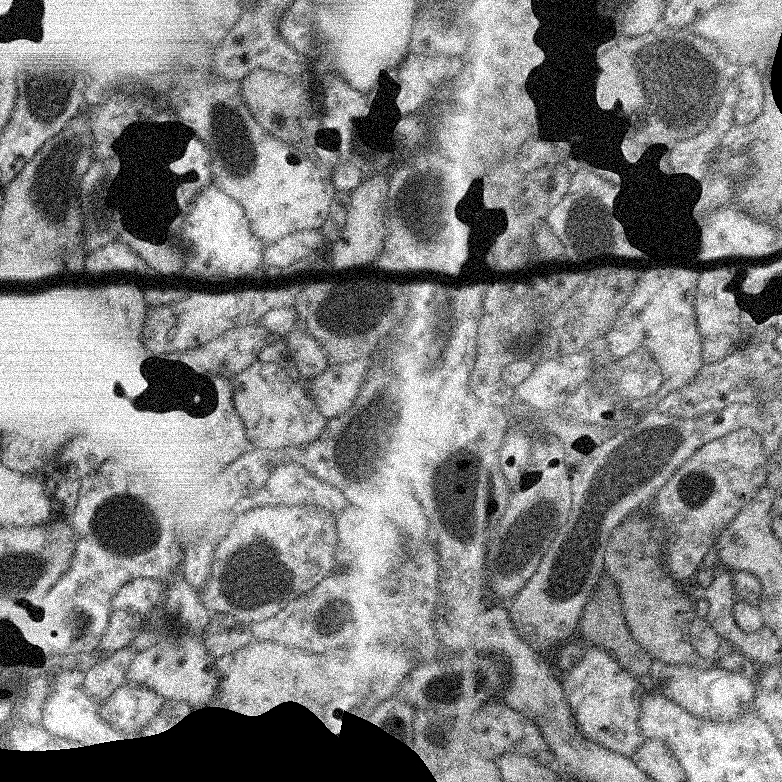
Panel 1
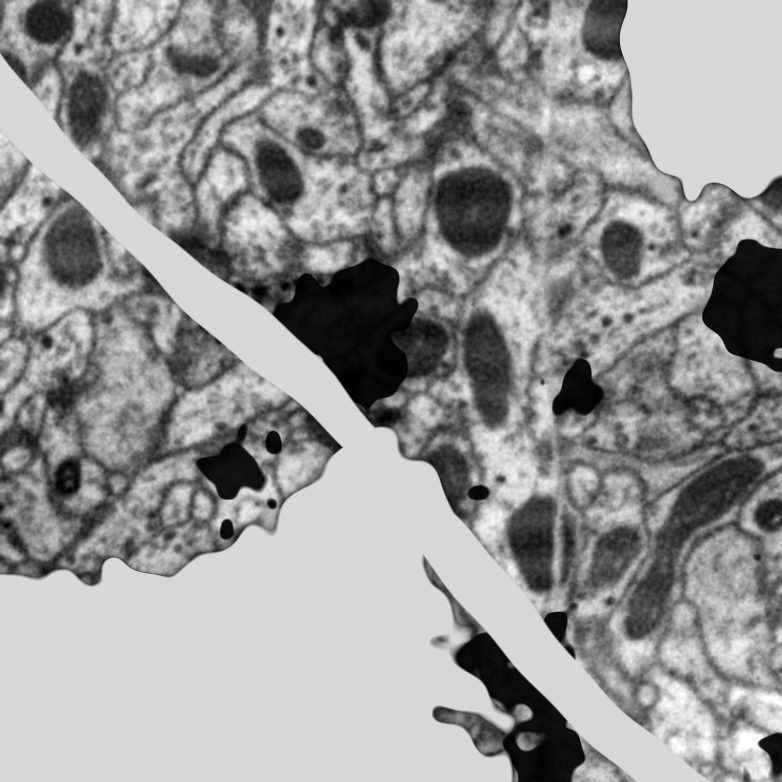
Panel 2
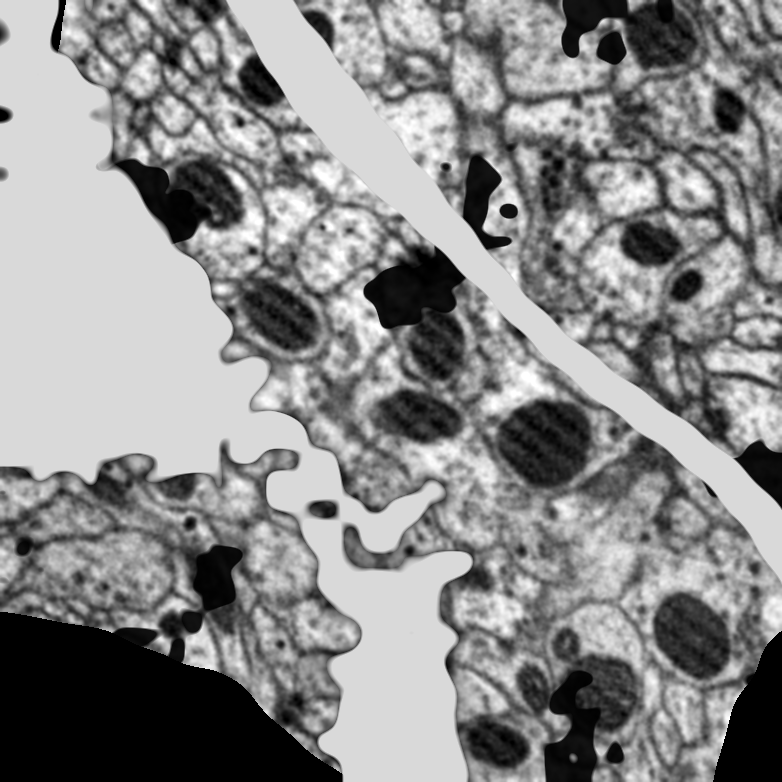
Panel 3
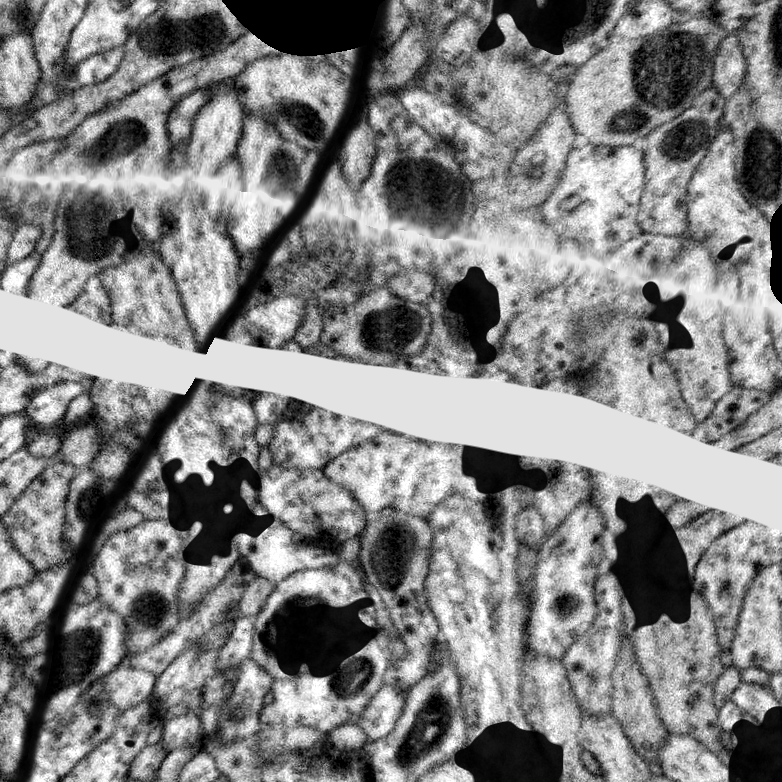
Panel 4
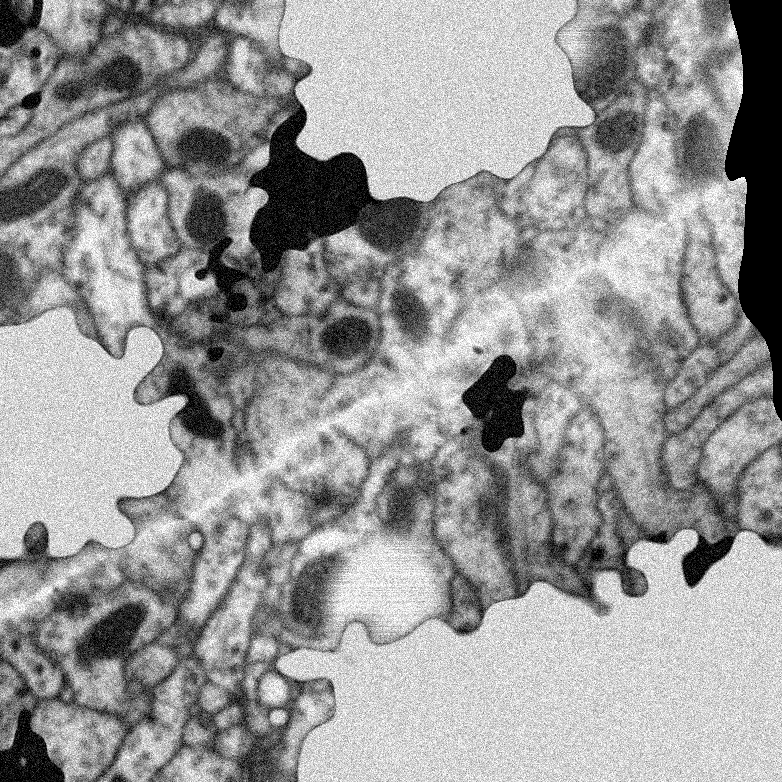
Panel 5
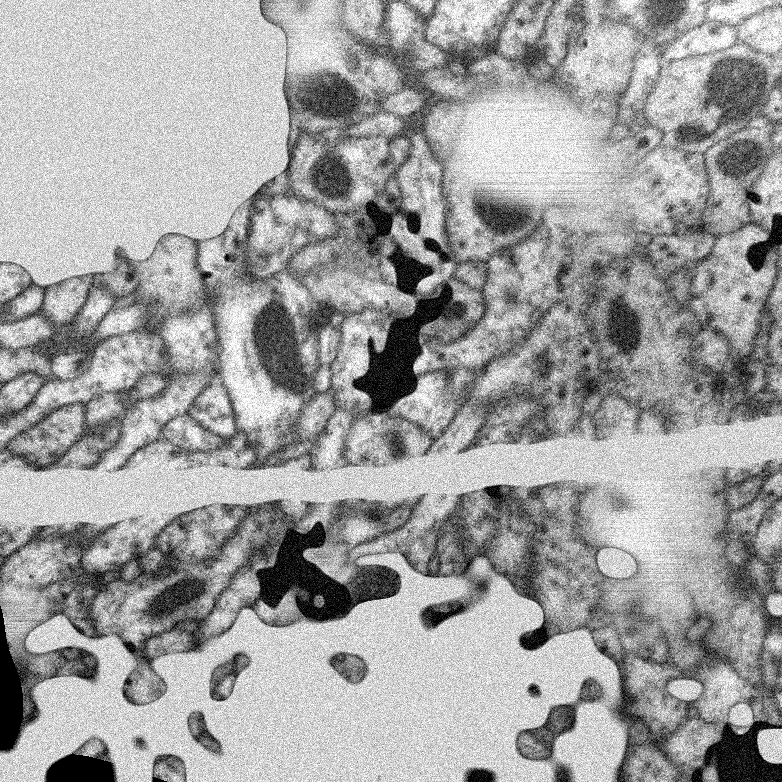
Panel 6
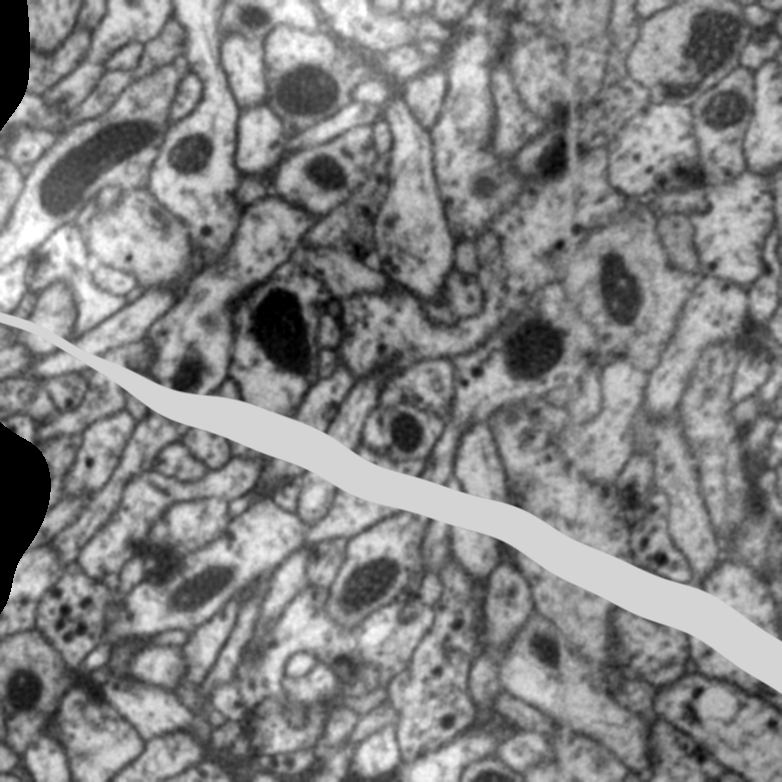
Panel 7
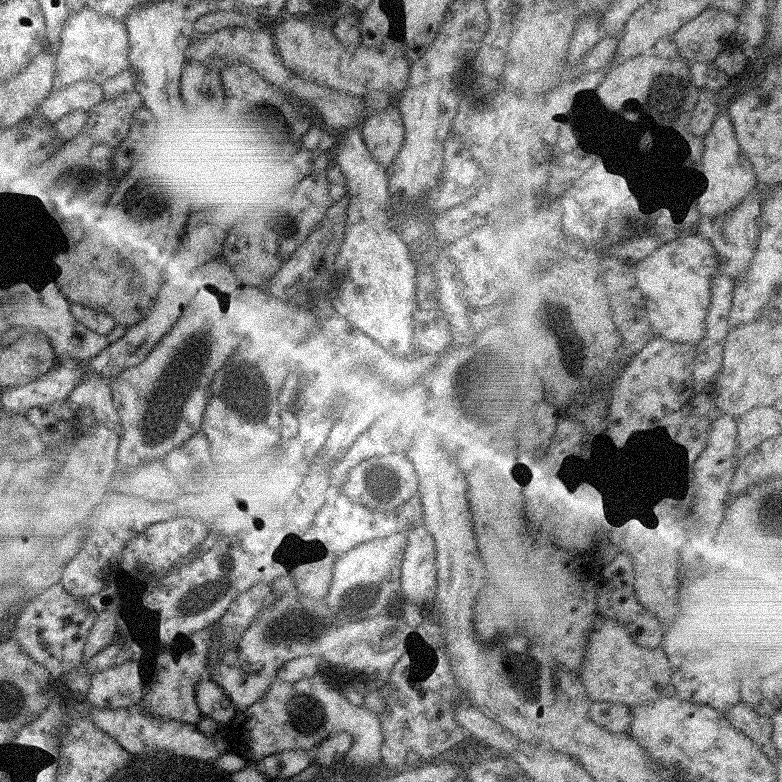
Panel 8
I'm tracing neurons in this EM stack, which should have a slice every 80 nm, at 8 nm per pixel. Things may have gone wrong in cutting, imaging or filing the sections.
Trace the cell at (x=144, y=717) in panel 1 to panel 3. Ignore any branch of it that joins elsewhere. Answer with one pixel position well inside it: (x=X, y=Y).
(x=113, y=39)

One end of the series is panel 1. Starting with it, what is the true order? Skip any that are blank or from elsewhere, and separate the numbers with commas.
1, 2, 3, 4, 5, 6, 7, 8

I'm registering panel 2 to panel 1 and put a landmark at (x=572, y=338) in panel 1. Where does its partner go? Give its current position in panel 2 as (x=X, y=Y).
(x=628, y=386)

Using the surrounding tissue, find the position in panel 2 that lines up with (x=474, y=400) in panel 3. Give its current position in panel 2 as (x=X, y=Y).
(x=454, y=292)

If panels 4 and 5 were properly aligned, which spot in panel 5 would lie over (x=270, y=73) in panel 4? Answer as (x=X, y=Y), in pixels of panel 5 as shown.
(x=179, y=112)

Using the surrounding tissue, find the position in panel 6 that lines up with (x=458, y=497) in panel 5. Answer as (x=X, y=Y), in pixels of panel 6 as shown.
(x=511, y=537)

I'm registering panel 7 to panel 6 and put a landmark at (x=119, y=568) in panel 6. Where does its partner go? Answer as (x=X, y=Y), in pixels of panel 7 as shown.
(x=118, y=567)

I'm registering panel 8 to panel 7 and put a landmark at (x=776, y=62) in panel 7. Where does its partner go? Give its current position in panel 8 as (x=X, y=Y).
(x=731, y=123)

